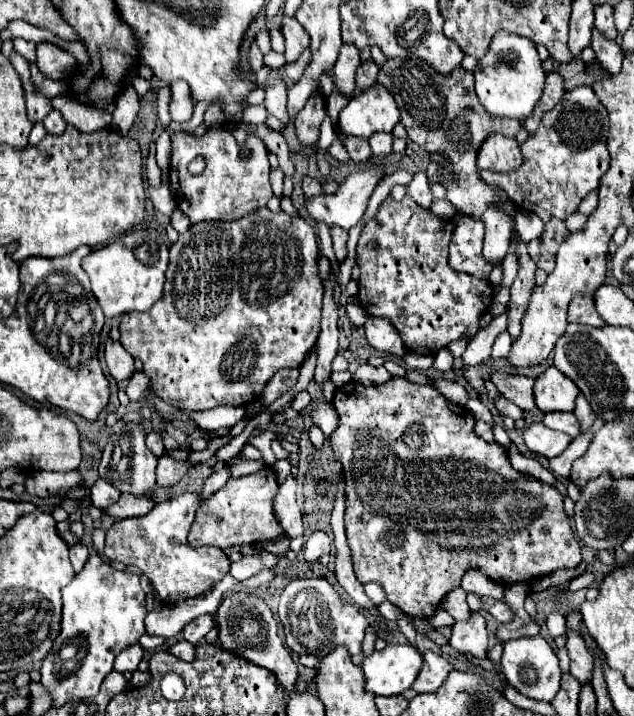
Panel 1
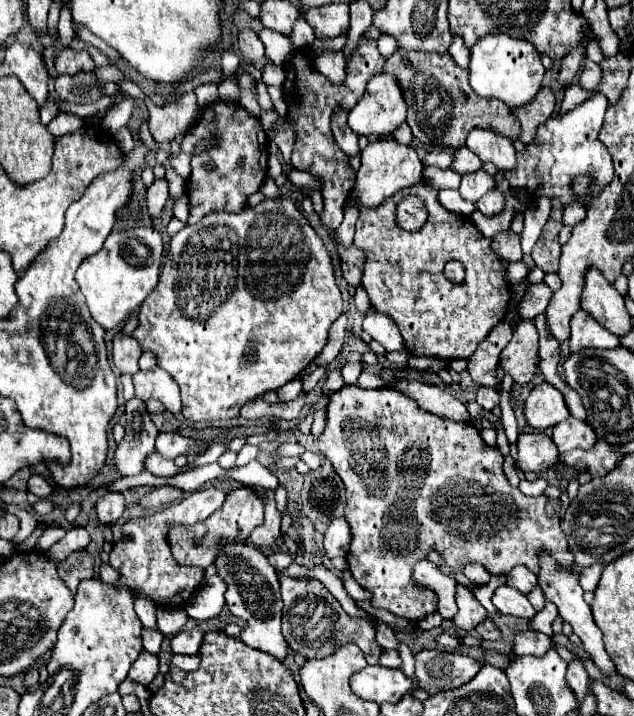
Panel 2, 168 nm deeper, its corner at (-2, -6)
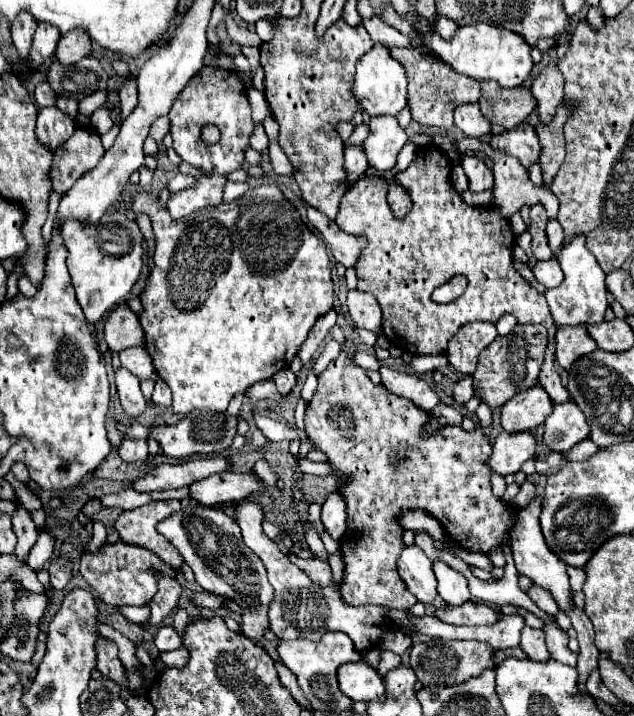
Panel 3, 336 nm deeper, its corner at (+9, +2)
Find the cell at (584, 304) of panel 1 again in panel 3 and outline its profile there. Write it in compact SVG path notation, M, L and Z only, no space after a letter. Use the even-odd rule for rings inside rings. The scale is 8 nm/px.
M576 324L576 328L558 328L556 332L556 360L564 370L570 368L574 360L596 350L596 342L588 336L586 324Z

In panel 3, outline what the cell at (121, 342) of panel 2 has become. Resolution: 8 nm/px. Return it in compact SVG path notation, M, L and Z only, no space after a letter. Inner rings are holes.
M120 304L110 312L104 324L104 338L112 352L120 352L124 348L142 346L144 344L144 332L142 326L132 310L128 306Z

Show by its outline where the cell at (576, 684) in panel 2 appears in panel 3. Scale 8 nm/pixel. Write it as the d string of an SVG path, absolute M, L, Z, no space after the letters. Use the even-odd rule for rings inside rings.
M546 624L544 634L546 634L546 646L550 656L562 664L576 666L576 654L568 648L568 634L556 628L556 624Z

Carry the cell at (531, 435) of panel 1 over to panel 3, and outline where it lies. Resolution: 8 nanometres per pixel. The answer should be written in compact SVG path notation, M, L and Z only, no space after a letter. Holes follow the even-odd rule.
M500 432L496 442L492 444L492 456L488 460L488 466L502 476L514 474L528 458L534 458L534 452L536 438L532 432Z

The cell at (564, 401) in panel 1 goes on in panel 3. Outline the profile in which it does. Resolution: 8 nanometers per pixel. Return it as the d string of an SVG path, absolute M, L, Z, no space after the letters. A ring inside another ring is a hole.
M534 384L528 388L528 392L518 392L504 404L502 408L502 428L506 432L524 432L524 430L534 430L540 426L546 416L552 412L552 400L540 388L540 384Z

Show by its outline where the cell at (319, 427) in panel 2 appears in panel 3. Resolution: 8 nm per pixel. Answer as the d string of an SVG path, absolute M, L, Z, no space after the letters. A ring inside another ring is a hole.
M310 372L310 374L306 376L306 382L304 382L302 392L300 392L300 396L302 396L302 400L304 400L306 404L310 404L312 396L314 396L314 390L316 390L316 376Z

